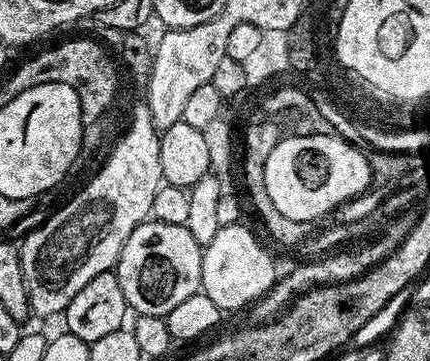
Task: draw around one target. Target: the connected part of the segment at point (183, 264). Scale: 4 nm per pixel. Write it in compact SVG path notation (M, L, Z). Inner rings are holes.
M153 218L138 224L136 230L132 230L128 242L124 242L124 250L120 254L116 265L120 290L124 290L127 305L139 316L156 314L166 317L172 309L180 306L180 302L184 302L184 298L192 298L192 294L200 291L203 251L203 245L198 244L196 238L192 238L192 234L186 229L185 224L168 226L164 222Z

